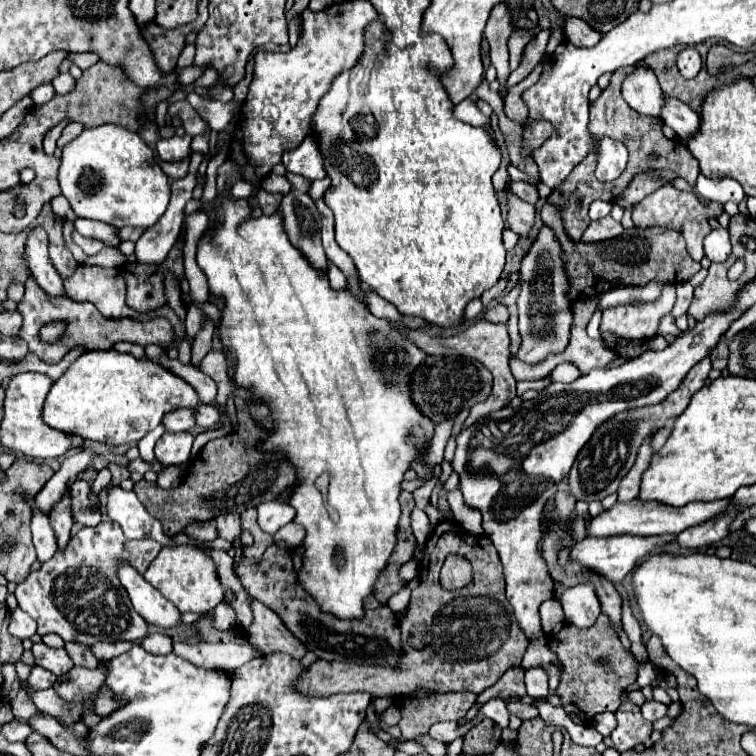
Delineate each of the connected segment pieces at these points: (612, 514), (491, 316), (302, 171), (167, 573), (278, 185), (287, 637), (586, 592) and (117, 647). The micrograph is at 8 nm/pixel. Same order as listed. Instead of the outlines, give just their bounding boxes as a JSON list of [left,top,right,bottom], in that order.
[[586,499,728,537],[484,305,508,323],[282,133,326,179],[144,545,224,613],[262,173,290,193],[248,601,306,659],[560,585,600,627],[92,641,132,661]]

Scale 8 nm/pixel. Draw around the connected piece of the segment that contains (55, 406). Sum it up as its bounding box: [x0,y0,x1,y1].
[44,349,222,445]

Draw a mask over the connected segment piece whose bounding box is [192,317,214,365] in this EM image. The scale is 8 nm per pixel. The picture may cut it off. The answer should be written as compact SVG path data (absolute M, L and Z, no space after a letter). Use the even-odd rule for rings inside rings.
M206 317L202 329L196 333L196 337L192 341L192 359L194 359L194 365L212 349L212 339L214 339L214 323Z

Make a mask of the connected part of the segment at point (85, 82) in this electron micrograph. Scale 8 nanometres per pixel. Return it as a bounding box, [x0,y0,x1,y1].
[28,61,148,149]

